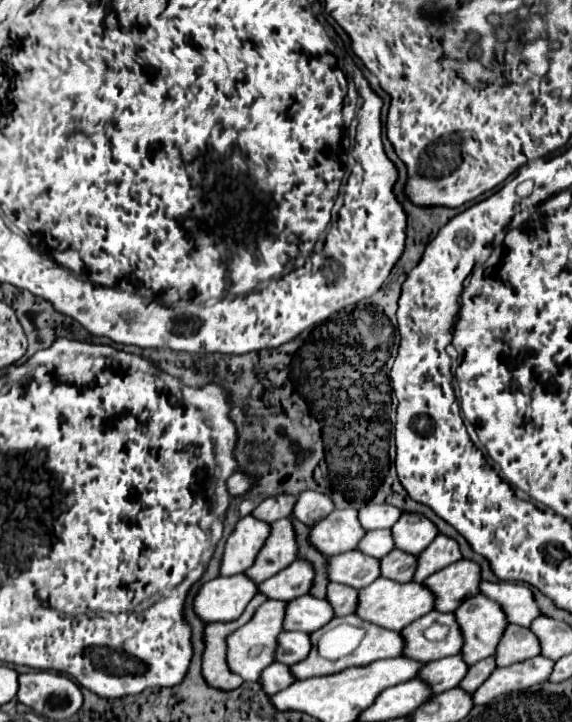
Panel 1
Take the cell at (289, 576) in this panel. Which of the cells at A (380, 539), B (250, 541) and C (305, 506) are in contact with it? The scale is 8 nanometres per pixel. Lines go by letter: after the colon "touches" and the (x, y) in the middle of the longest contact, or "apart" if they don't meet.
A: apart
B: apart
C: apart

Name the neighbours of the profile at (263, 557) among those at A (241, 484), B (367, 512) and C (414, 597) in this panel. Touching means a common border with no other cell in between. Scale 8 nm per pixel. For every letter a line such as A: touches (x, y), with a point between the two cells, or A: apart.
A: apart
B: apart
C: apart

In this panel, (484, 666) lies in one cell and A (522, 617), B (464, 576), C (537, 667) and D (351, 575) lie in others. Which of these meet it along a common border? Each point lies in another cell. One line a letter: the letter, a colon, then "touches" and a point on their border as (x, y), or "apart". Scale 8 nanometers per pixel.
A: apart
B: apart
C: touches (485, 679)
D: apart

